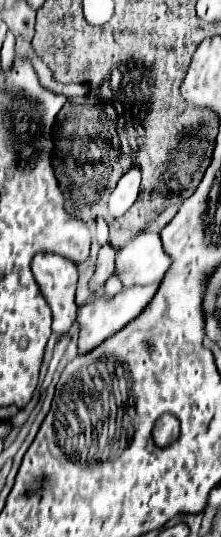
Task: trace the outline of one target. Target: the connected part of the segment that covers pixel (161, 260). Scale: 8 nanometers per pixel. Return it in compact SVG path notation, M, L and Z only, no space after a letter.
M144 230L118 252L116 274L122 278L124 288L152 284L166 274L170 264L170 256L162 248L160 234Z

